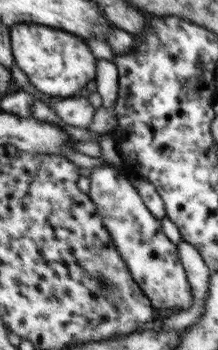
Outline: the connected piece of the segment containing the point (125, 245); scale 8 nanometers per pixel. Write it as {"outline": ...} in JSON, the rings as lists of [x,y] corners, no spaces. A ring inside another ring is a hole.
{"outline":[[[97,165],[90,168],[92,171],[90,176],[90,188],[87,193],[95,203],[97,212],[100,214],[101,220],[104,222],[106,231],[112,236],[115,246],[130,270],[133,281],[144,291],[144,295],[148,297],[148,301],[152,303],[155,312],[161,309],[178,309],[189,310],[192,307],[192,287],[188,284],[186,270],[179,260],[177,245],[168,239],[167,234],[163,232],[161,220],[154,217],[150,210],[146,207],[143,199],[140,197],[135,185],[120,172],[120,169],[110,165]]]}

